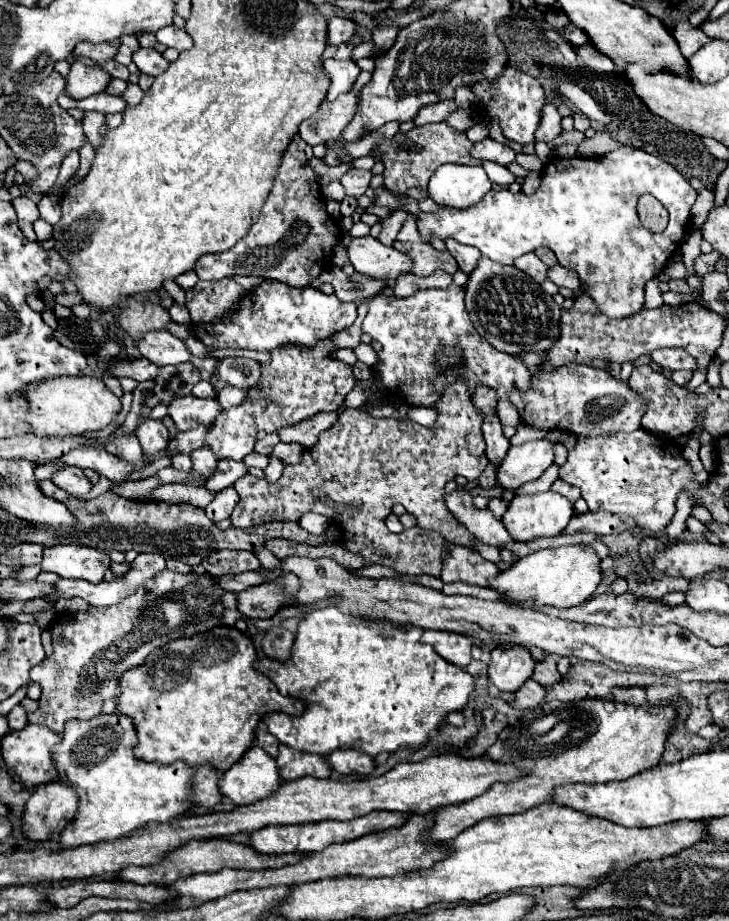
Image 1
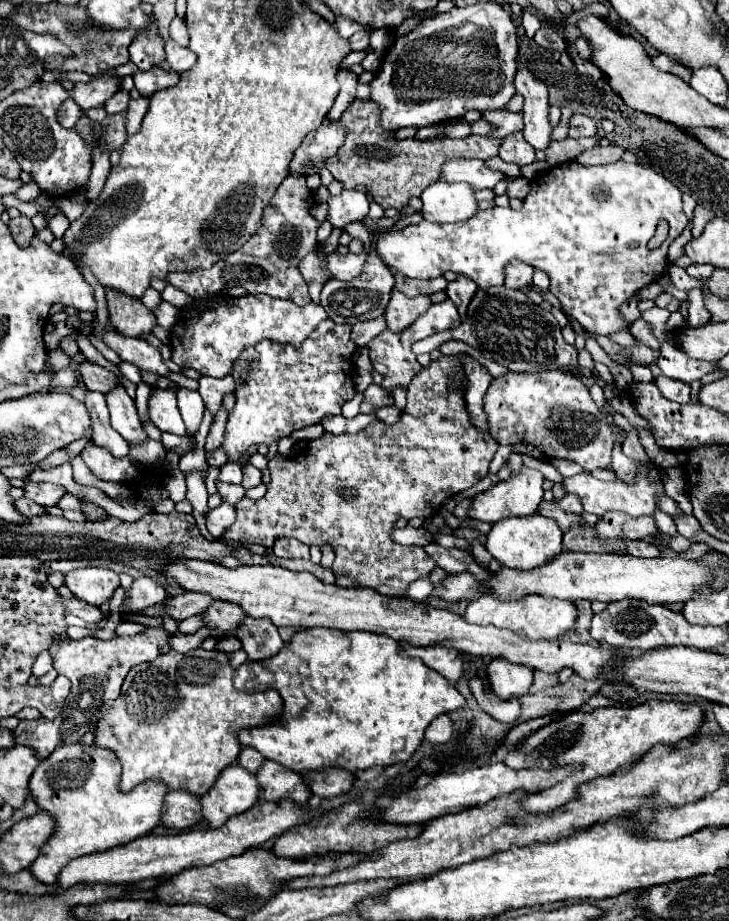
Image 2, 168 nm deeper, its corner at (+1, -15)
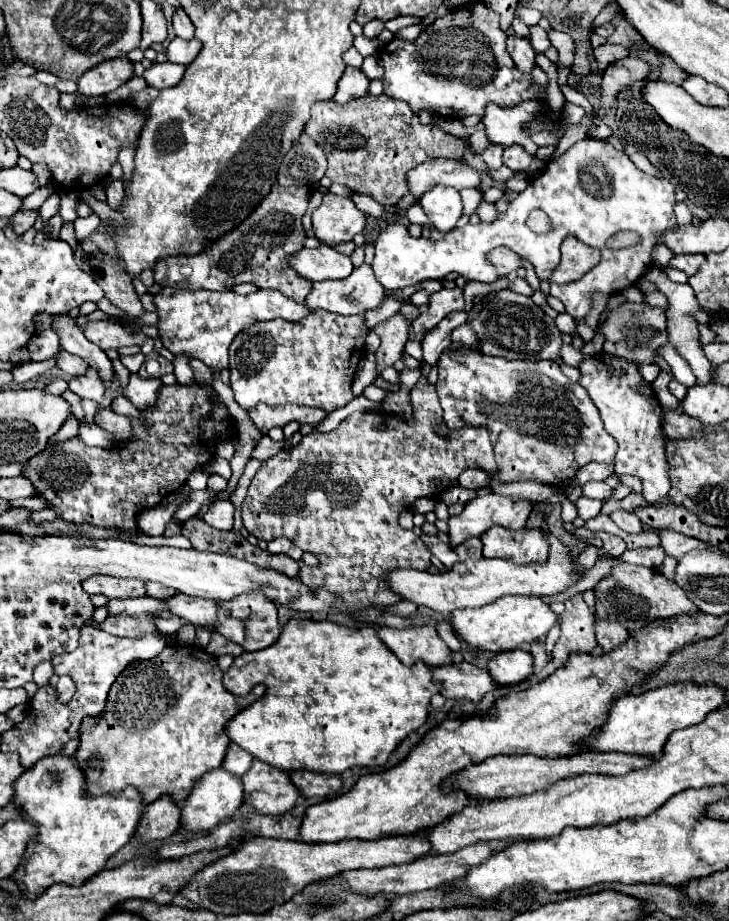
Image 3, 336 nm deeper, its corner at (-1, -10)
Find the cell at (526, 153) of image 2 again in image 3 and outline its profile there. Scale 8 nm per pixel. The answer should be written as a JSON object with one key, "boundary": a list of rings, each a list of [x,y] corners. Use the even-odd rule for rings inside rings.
{"boundary":[[[519,144],[505,146],[503,164],[509,166],[511,170],[527,170],[531,162],[533,162],[533,156],[523,146],[519,146]]]}

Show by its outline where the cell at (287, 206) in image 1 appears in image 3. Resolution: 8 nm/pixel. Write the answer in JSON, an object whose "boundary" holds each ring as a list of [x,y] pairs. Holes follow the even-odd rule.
{"boundary":[[[275,184],[267,198],[255,208],[251,218],[243,226],[235,228],[227,238],[221,238],[199,256],[191,258],[165,258],[155,266],[155,280],[161,286],[171,288],[189,288],[189,290],[231,290],[235,284],[251,282],[257,288],[279,290],[295,302],[303,302],[311,292],[311,280],[299,276],[289,266],[289,256],[297,254],[303,248],[305,230],[301,224],[303,214],[307,212],[311,192],[307,186],[279,186]]]}

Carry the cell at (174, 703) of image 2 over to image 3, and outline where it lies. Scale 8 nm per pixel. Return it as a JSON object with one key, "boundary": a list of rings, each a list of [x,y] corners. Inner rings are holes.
{"boundary":[[[167,646],[153,660],[129,664],[113,682],[103,714],[97,718],[85,718],[79,730],[81,744],[75,756],[85,772],[87,792],[93,796],[103,796],[109,792],[119,792],[125,786],[135,786],[143,792],[145,804],[151,804],[163,794],[171,794],[175,802],[183,804],[191,794],[195,780],[223,764],[229,746],[229,738],[225,734],[227,722],[263,694],[263,684],[255,686],[247,696],[231,694],[223,686],[223,672],[217,658],[199,646]]]}

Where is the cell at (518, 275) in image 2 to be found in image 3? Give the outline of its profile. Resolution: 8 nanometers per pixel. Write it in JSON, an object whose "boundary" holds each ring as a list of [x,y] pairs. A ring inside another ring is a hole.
{"boundary":[[[499,246],[491,252],[491,262],[495,262],[501,276],[513,274],[523,266],[523,258],[519,258],[519,254],[515,254],[513,250],[507,250],[503,246]]]}

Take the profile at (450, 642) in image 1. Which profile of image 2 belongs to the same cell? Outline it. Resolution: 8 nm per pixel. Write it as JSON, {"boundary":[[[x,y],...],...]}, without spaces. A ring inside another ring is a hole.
{"boundary":[[[401,643],[403,651],[411,657],[419,657],[427,667],[455,683],[463,675],[463,661],[459,653],[451,647],[409,647],[409,643]]]}

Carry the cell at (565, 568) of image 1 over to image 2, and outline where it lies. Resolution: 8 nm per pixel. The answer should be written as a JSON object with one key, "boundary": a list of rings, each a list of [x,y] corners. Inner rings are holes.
{"boundary":[[[483,595],[467,605],[463,619],[473,625],[493,625],[517,633],[521,631],[527,639],[557,639],[573,627],[577,619],[577,609],[571,601],[543,599],[539,595],[529,595],[519,601],[497,601],[491,595]]]}

